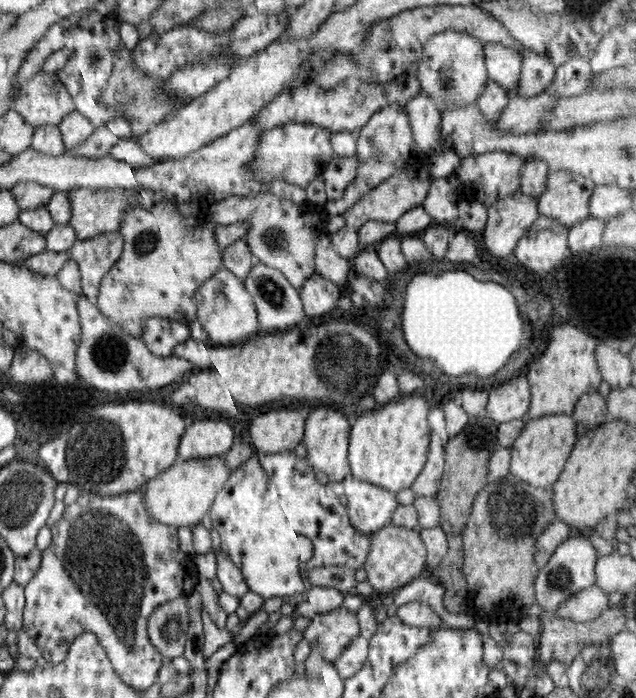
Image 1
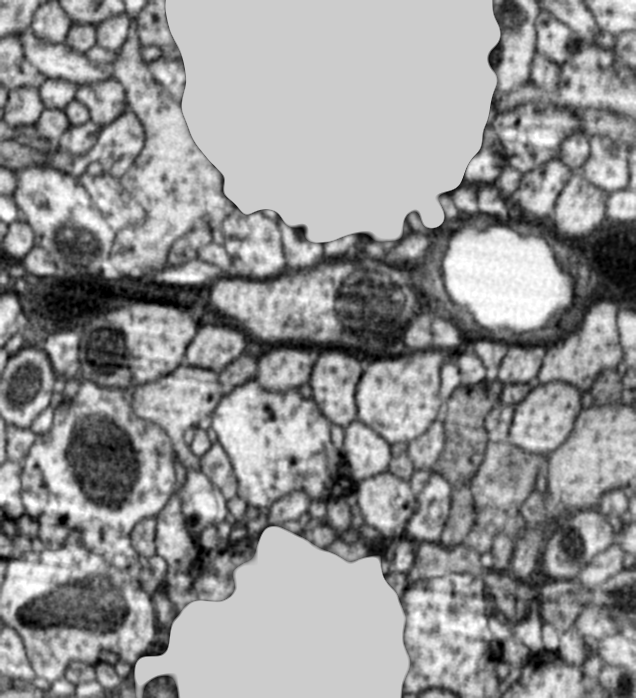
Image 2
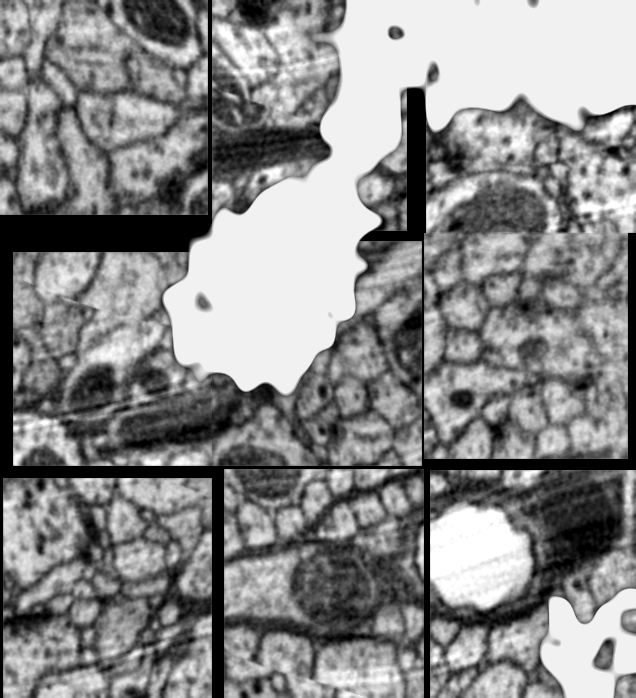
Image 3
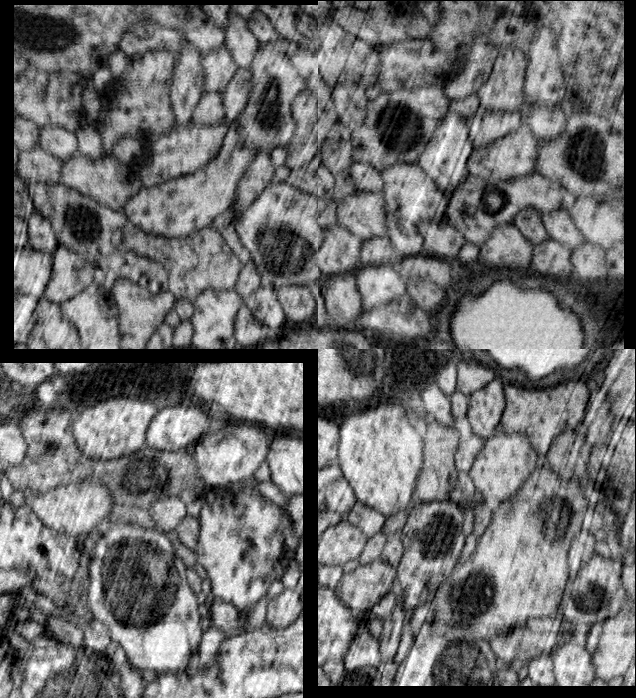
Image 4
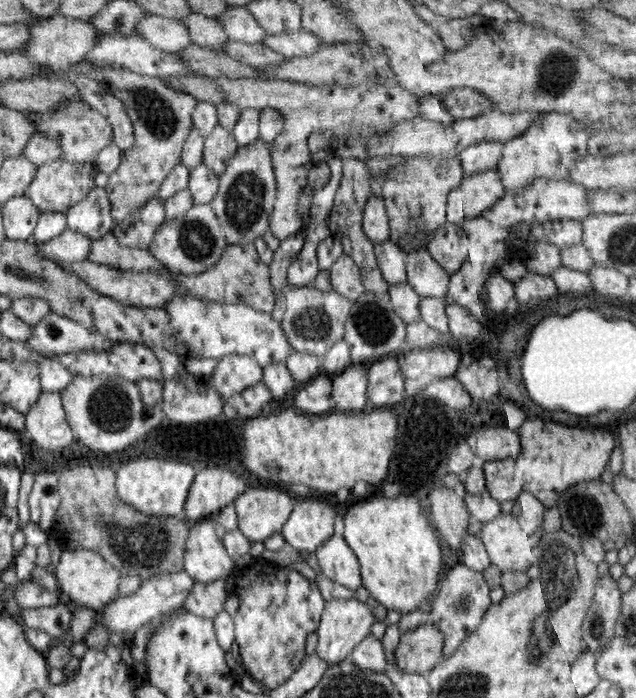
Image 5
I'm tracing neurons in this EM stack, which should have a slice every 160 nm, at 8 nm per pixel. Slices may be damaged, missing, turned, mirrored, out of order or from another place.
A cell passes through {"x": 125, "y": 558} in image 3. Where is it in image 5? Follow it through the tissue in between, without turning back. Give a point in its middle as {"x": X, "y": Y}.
{"x": 344, "y": 623}

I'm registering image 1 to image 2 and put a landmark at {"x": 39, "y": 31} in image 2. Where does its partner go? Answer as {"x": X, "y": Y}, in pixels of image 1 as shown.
{"x": 5, "y": 146}

